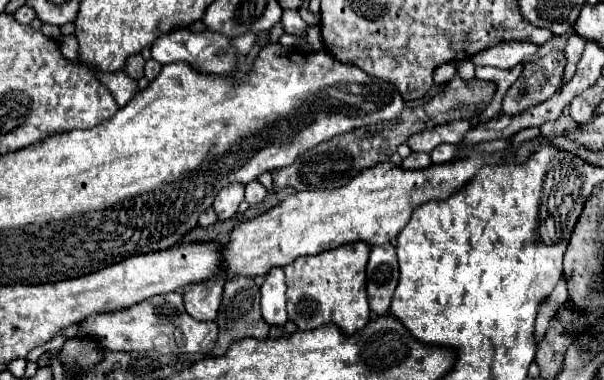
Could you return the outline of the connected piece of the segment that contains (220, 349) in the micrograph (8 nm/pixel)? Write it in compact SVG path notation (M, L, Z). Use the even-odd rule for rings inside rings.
M235 277L225 283L223 305L219 309L217 323L219 323L219 339L217 339L211 355L223 355L227 351L227 347L239 339L245 339L245 337L265 339L269 335L269 325L263 321L261 309L259 309L259 287L255 285L253 279Z

